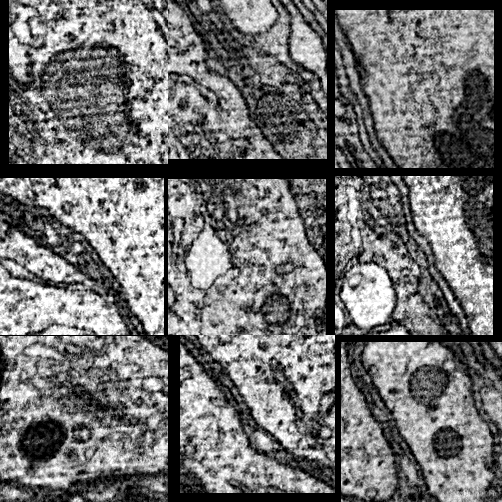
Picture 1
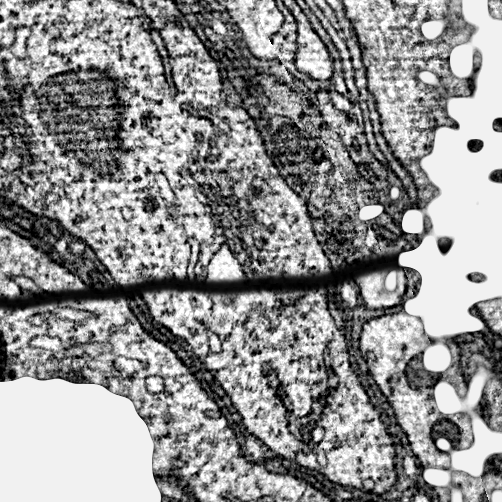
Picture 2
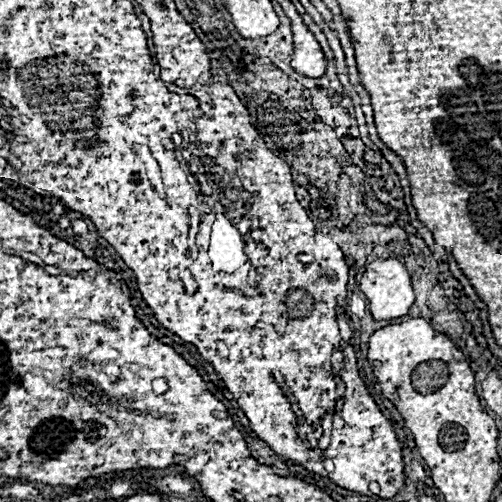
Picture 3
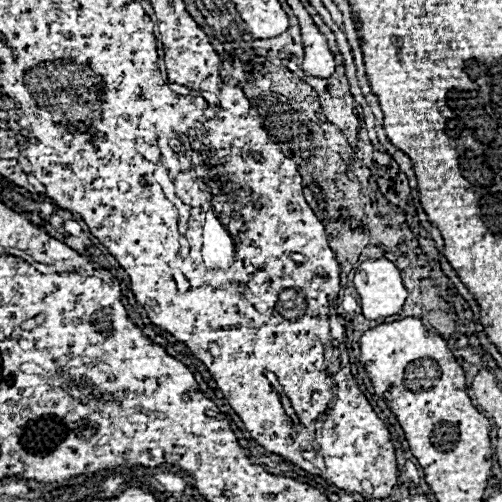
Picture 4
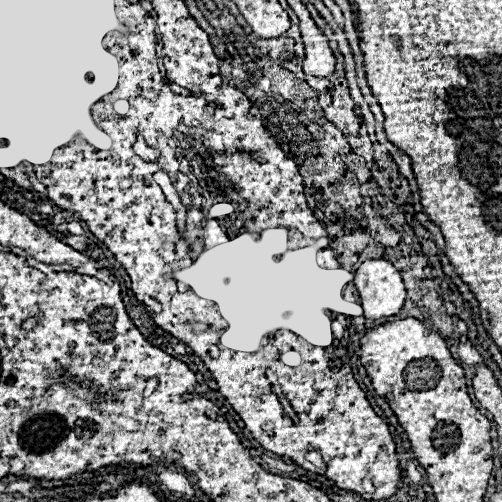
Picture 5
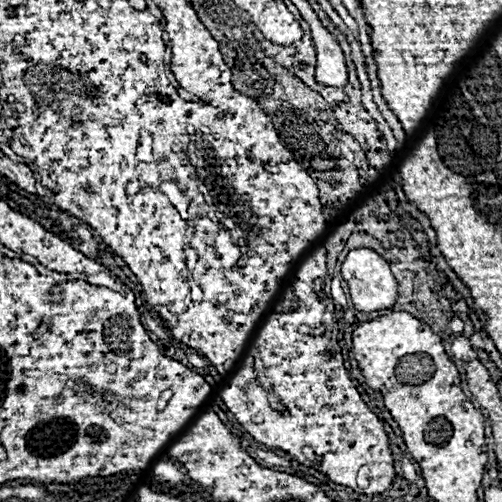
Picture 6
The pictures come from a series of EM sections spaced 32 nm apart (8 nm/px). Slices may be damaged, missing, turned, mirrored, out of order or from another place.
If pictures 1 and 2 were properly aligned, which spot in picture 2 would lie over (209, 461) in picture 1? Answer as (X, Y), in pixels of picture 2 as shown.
(201, 474)

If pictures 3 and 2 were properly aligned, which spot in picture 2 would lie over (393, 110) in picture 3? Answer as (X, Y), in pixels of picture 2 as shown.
(400, 120)

